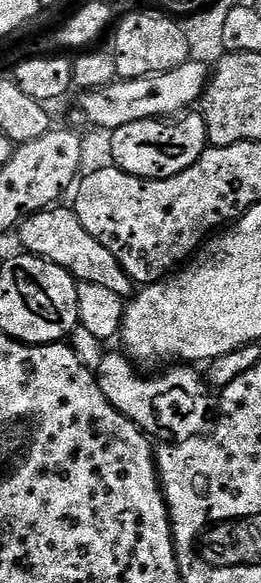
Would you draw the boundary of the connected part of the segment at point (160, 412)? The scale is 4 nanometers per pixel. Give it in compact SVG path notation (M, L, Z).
M105 353L101 364L96 368L96 380L110 405L118 409L145 435L155 437L160 441L173 438L171 419L184 419L187 415L194 415L198 407L192 398L203 389L204 383L195 366L172 365L167 368L165 375L139 375L137 364L127 354L112 355Z

